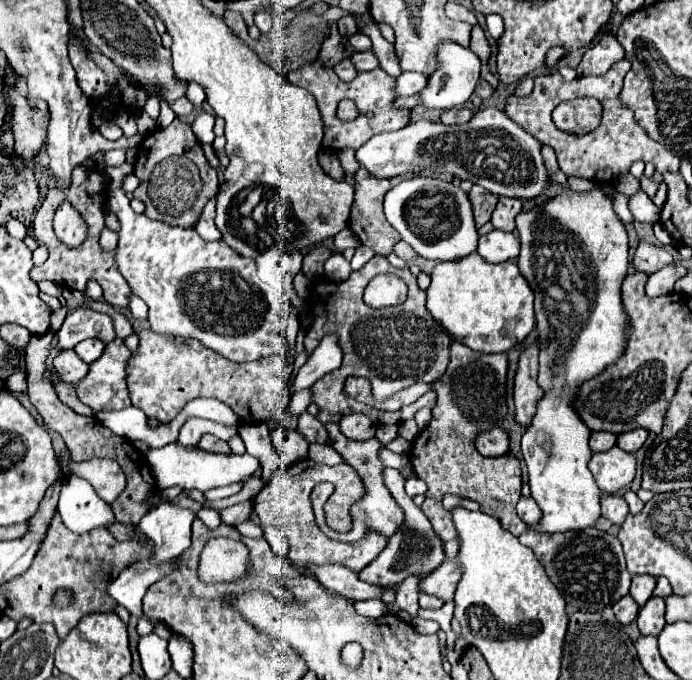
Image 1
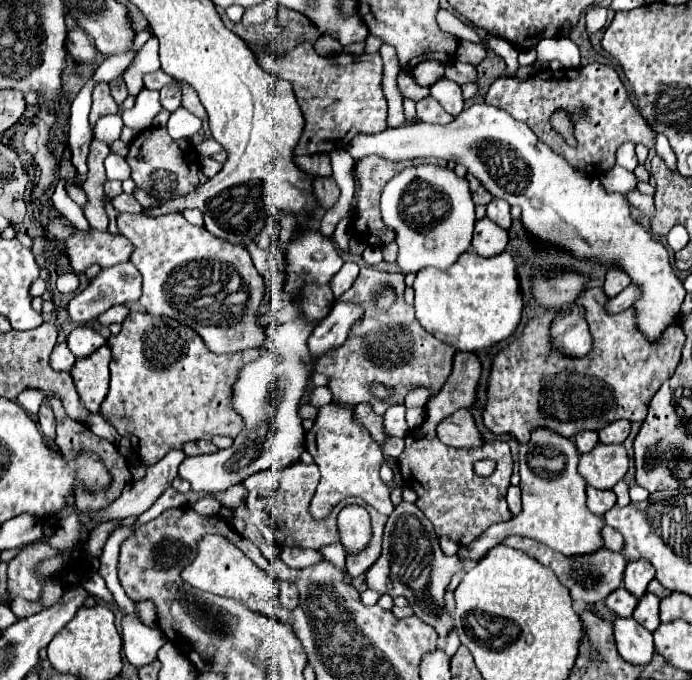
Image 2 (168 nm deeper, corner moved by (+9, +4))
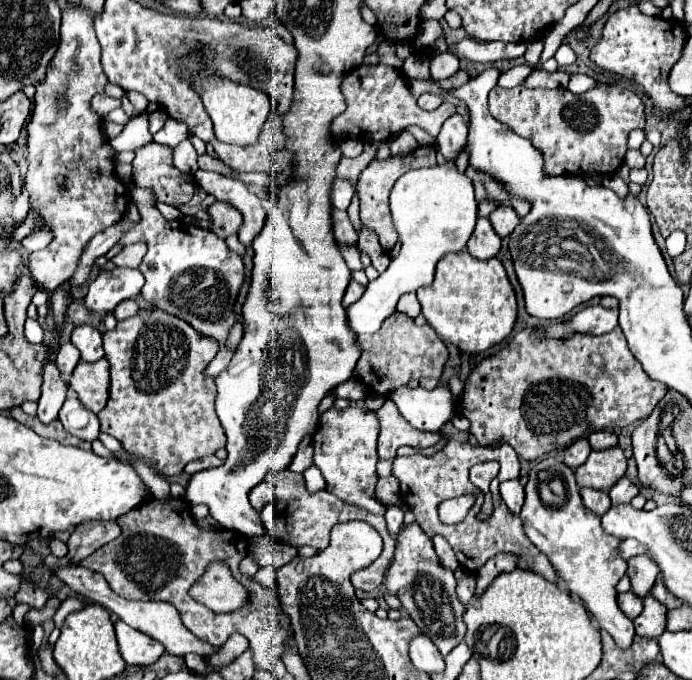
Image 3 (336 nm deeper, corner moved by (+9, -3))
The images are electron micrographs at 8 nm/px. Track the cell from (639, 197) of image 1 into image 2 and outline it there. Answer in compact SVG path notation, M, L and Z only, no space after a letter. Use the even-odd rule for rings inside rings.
M614 166L600 180L602 180L602 186L608 192L618 192L622 196L626 196L628 192L632 192L636 188L636 184L638 184L636 178L634 178L634 174L628 172L628 170L624 170L622 166Z

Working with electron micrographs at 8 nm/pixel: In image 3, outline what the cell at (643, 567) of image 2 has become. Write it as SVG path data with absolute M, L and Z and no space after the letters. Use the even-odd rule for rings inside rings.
M636 555L628 559L628 577L632 581L632 591L638 597L644 597L650 593L658 573L660 573L658 565L648 555Z

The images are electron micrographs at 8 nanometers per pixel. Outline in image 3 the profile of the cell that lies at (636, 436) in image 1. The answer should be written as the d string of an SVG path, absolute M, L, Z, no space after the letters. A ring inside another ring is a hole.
M594 431L594 433L590 433L588 435L588 443L590 443L590 447L592 449L610 449L610 447L614 447L616 443L618 443L618 437L616 437L616 433L612 433L612 431Z

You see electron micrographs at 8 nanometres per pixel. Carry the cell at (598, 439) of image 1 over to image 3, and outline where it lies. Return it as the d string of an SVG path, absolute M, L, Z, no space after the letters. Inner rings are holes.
M578 439L574 445L570 445L566 451L564 451L564 463L570 467L570 469L576 469L580 467L588 455L590 455L590 443L586 439Z

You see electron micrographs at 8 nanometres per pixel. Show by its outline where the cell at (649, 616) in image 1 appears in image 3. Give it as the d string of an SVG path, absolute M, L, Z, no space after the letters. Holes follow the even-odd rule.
M652 595L644 597L644 611L634 619L636 633L642 637L660 637L666 631L668 609L656 601Z

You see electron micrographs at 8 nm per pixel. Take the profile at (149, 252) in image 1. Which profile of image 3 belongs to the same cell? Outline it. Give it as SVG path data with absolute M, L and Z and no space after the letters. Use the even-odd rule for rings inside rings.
M134 185L130 191L130 201L138 207L142 221L130 227L130 231L126 231L126 235L122 235L118 243L126 245L146 241L148 245L148 253L142 261L142 275L146 277L142 297L154 307L184 319L196 331L214 337L220 343L218 355L214 357L214 361L210 361L208 369L204 371L206 377L216 377L234 355L234 351L224 347L224 341L228 337L230 327L236 323L234 301L244 281L244 263L240 255L230 251L226 243L212 231L200 229L180 219L166 221L156 209L156 195L150 189Z

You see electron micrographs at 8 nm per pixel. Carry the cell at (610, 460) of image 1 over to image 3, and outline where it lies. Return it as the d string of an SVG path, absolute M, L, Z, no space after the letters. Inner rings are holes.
M620 447L604 451L592 451L584 465L574 469L576 483L580 487L592 487L608 491L626 473L626 457Z

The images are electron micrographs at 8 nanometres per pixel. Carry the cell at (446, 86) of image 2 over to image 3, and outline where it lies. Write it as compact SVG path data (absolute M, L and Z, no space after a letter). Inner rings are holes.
M458 113L452 115L442 125L440 135L436 137L438 151L442 151L446 161L432 169L408 171L396 181L390 195L390 209L394 227L400 235L400 253L390 261L390 267L376 281L370 281L364 293L366 297L348 307L348 323L357 336L378 331L386 317L394 313L400 295L430 285L440 257L446 253L458 253L466 247L478 217L472 181L456 169L456 159L466 145L466 135L468 125L464 123L464 119ZM380 283L386 285L380 287ZM374 295L382 295L384 299L378 299Z

